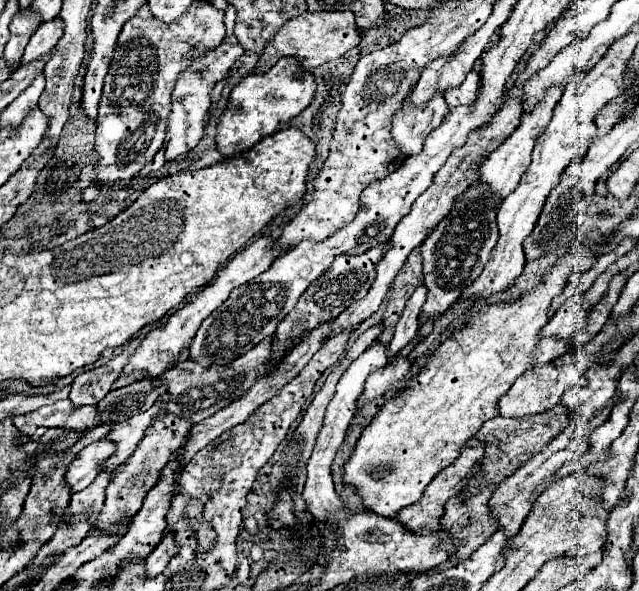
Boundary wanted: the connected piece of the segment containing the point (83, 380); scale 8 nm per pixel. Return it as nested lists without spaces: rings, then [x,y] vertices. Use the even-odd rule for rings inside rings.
[[[145,336],[133,338],[119,356],[111,358],[107,364],[103,364],[99,368],[93,368],[93,370],[79,374],[73,382],[73,390],[69,394],[69,400],[75,406],[81,406],[81,404],[97,404],[101,398],[105,398],[105,394],[111,390],[111,384],[123,372],[123,364],[127,364],[129,356],[135,352],[135,348],[143,340],[145,340]]]

